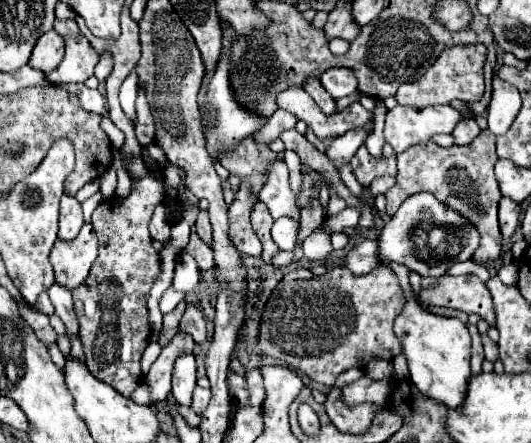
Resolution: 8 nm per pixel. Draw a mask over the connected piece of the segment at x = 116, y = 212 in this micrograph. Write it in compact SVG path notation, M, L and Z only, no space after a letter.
M169 165L163 173L159 175L141 175L133 181L137 181L131 187L131 195L127 199L121 197L109 197L105 199L93 213L93 229L99 237L99 257L93 263L93 269L89 277L85 279L85 285L77 287L73 291L73 301L75 301L75 313L79 317L81 325L81 343L85 349L87 357L87 367L91 375L95 375L99 381L111 385L117 393L129 397L135 387L141 383L141 367L139 359L147 347L147 339L151 335L151 329L147 325L147 297L151 291L153 281L159 275L159 253L151 245L151 235L149 235L149 219L153 215L153 209L165 199L167 187L181 187L181 169Z

